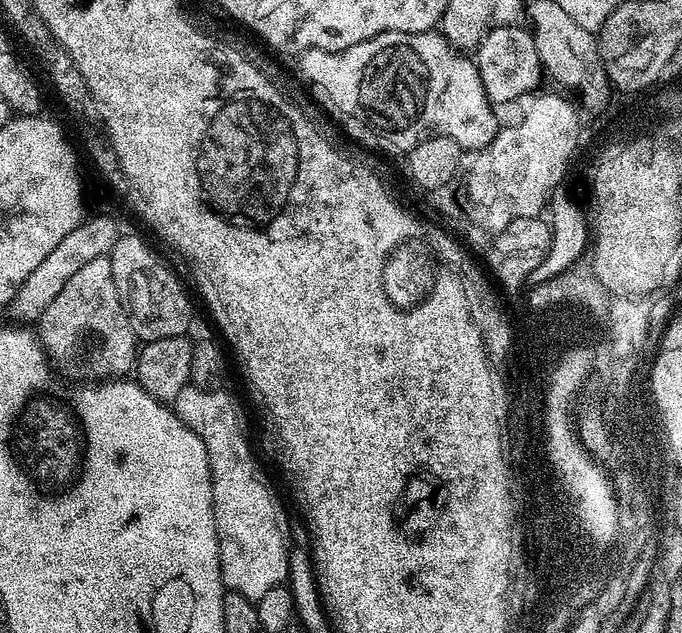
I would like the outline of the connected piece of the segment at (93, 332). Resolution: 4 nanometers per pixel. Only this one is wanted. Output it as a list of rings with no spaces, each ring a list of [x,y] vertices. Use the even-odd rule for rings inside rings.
[[[107,255],[90,258],[90,262],[86,262],[86,266],[76,271],[70,282],[66,282],[66,286],[62,286],[54,302],[50,302],[50,306],[46,306],[46,310],[40,315],[38,339],[47,352],[49,361],[57,369],[77,368],[84,376],[100,376],[96,378],[120,378],[133,371],[138,341],[126,310],[118,298],[118,290],[114,286],[114,272],[110,270]]]

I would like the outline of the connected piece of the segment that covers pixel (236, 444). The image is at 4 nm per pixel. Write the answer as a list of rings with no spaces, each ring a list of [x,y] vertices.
[[[187,386],[181,389],[174,401],[174,411],[186,427],[206,446],[208,465],[212,475],[212,509],[214,526],[220,547],[220,578],[225,589],[237,592],[255,602],[274,586],[284,584],[288,576],[288,516],[284,504],[260,481],[256,464],[252,461],[252,448],[248,436],[240,425],[236,404],[224,392],[212,392],[208,388]]]

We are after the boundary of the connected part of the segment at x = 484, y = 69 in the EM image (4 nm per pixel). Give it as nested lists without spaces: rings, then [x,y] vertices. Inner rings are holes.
[[[500,24],[489,27],[480,41],[480,47],[475,49],[474,63],[480,72],[482,86],[486,90],[493,105],[508,104],[527,92],[535,93],[542,77],[542,65],[538,56],[536,39],[527,27],[519,28],[516,24]]]

